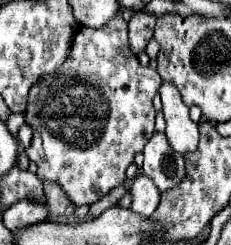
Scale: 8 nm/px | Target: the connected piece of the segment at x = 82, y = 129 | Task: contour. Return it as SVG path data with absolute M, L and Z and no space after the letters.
M116 17L112 25L104 25L104 29L80 27L64 69L56 73L56 77L38 81L28 99L26 123L32 127L34 137L26 155L38 165L36 175L42 181L58 183L74 205L92 205L110 189L118 187L126 179L126 167L154 133L156 111L152 107L152 99L158 93L160 83L160 75L150 67L142 67L130 53L128 27L122 17Z

